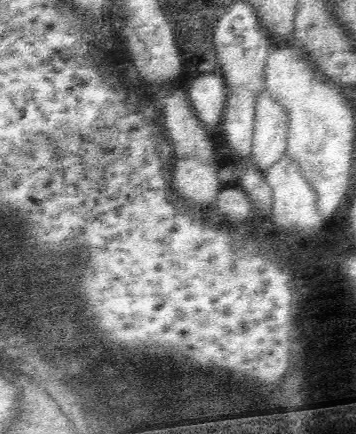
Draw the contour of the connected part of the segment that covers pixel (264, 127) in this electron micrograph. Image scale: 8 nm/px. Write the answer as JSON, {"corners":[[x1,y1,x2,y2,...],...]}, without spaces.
{"corners":[[266,91,255,100,251,163,266,171,285,155,288,116,286,110]]}

